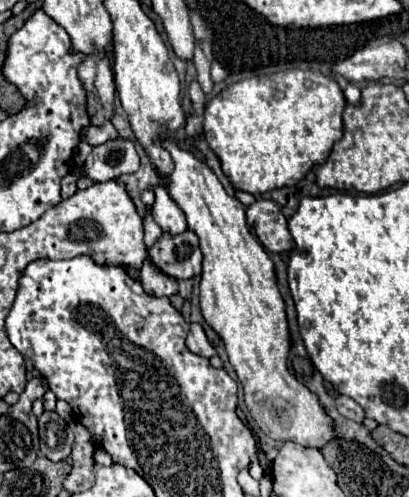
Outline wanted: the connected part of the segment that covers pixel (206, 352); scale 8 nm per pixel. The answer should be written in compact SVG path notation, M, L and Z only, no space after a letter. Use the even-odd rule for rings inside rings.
M191 324L191 332L189 332L185 344L193 354L199 354L203 358L215 356L215 348L209 344L209 340L207 340L207 336L199 324Z

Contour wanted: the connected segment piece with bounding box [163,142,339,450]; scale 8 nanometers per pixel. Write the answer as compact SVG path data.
M163 142L163 146L175 162L171 182L165 180L165 186L169 196L185 212L189 230L193 230L201 242L201 312L207 324L225 342L229 364L243 386L249 414L269 438L321 450L331 440L337 440L339 434L319 398L303 386L287 366L291 336L285 302L277 290L271 258L247 228L245 206L237 198L231 198L217 176L191 152L181 150L173 142Z

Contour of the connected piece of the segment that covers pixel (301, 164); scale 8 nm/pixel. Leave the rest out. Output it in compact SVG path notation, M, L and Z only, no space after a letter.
M285 70L235 82L213 96L205 106L203 132L231 186L241 192L263 194L275 188L295 186L315 164L327 160L333 144L343 136L343 108L343 90L333 78L315 70Z

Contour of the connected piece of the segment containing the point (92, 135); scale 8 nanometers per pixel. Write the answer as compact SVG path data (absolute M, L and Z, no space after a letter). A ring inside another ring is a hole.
M107 120L107 124L101 124L101 126L87 126L85 130L85 140L91 144L91 146L99 146L111 138L117 138L119 132L115 130L115 126Z

